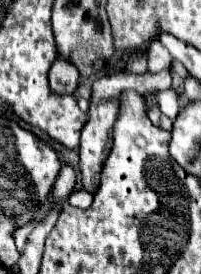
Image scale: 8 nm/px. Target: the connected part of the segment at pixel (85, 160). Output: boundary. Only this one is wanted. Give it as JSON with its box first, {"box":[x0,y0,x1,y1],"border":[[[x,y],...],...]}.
{"box":[79,70,171,194],"border":[[[123,70],[123,72],[115,72],[111,76],[103,76],[103,78],[93,82],[89,122],[85,124],[85,130],[81,132],[81,146],[79,146],[81,180],[83,180],[83,188],[89,194],[95,194],[97,186],[99,186],[99,174],[101,174],[101,166],[105,162],[105,154],[109,154],[109,146],[111,146],[111,138],[113,138],[113,124],[117,120],[117,110],[119,110],[119,104],[121,104],[121,100],[119,100],[121,94],[125,90],[135,90],[141,96],[147,96],[151,92],[167,90],[169,86],[171,86],[171,72],[169,70],[161,70],[159,74],[153,74],[153,72],[131,74],[131,72]]]}

